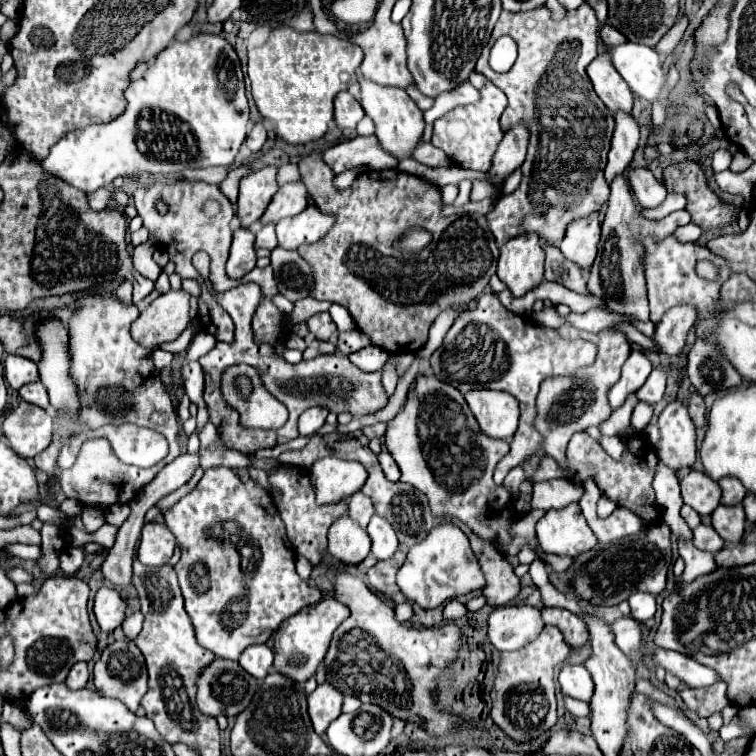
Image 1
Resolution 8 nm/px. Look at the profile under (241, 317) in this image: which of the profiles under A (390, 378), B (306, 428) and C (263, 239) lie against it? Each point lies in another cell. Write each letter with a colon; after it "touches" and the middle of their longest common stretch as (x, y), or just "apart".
A: touches (382, 384)
B: touches (308, 408)
C: apart

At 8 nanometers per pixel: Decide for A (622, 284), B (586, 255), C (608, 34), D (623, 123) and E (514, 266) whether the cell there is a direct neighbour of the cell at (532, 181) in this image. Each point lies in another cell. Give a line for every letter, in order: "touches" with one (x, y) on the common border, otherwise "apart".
A: touches (609, 192)
B: touches (574, 221)
C: touches (598, 35)
D: touches (609, 150)
E: touches (522, 234)

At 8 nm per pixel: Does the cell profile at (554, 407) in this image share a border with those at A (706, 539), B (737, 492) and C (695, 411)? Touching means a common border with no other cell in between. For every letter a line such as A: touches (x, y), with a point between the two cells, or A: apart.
A: apart
B: apart
C: apart

